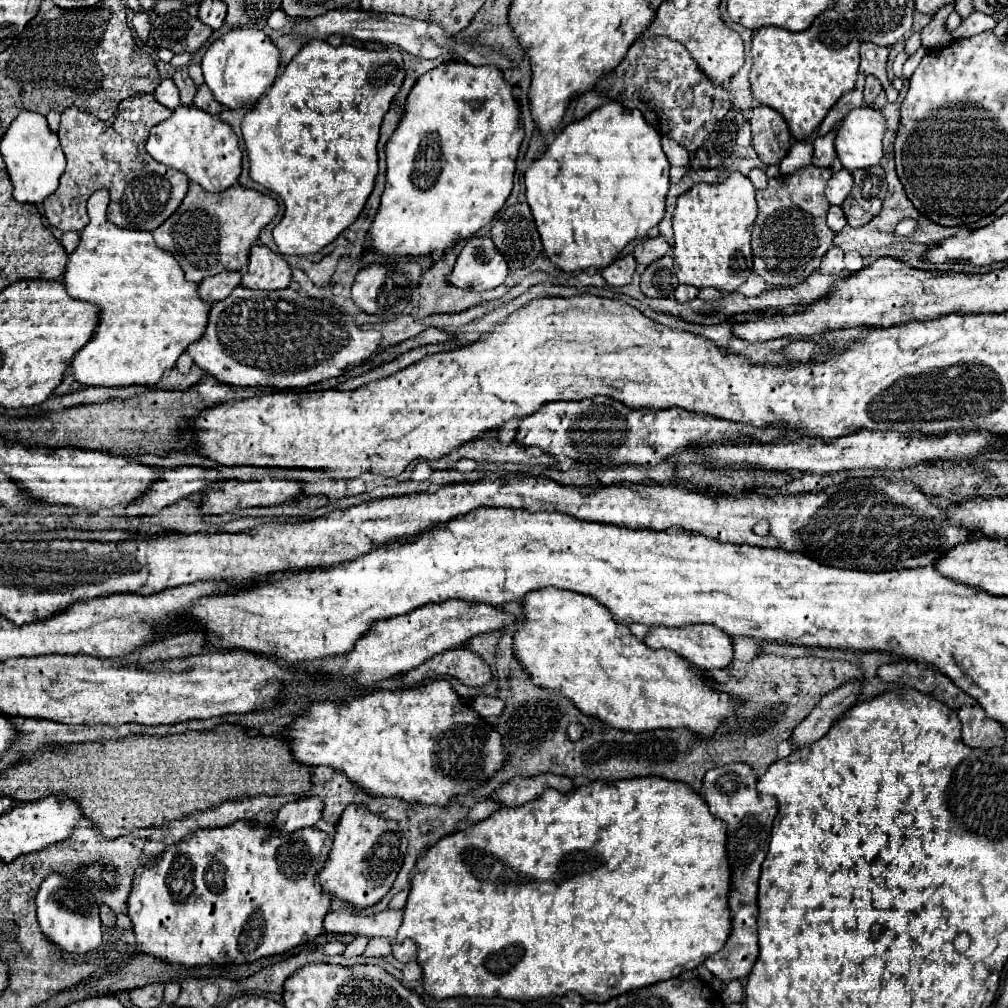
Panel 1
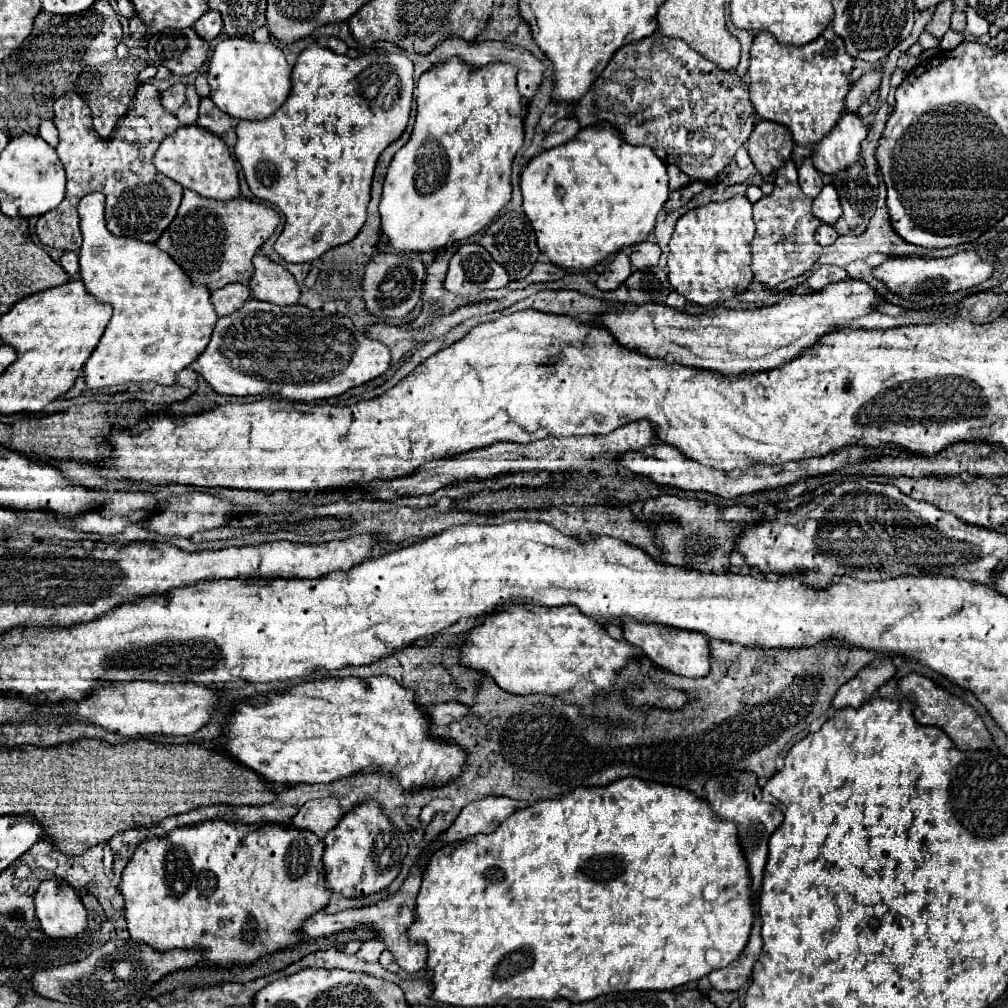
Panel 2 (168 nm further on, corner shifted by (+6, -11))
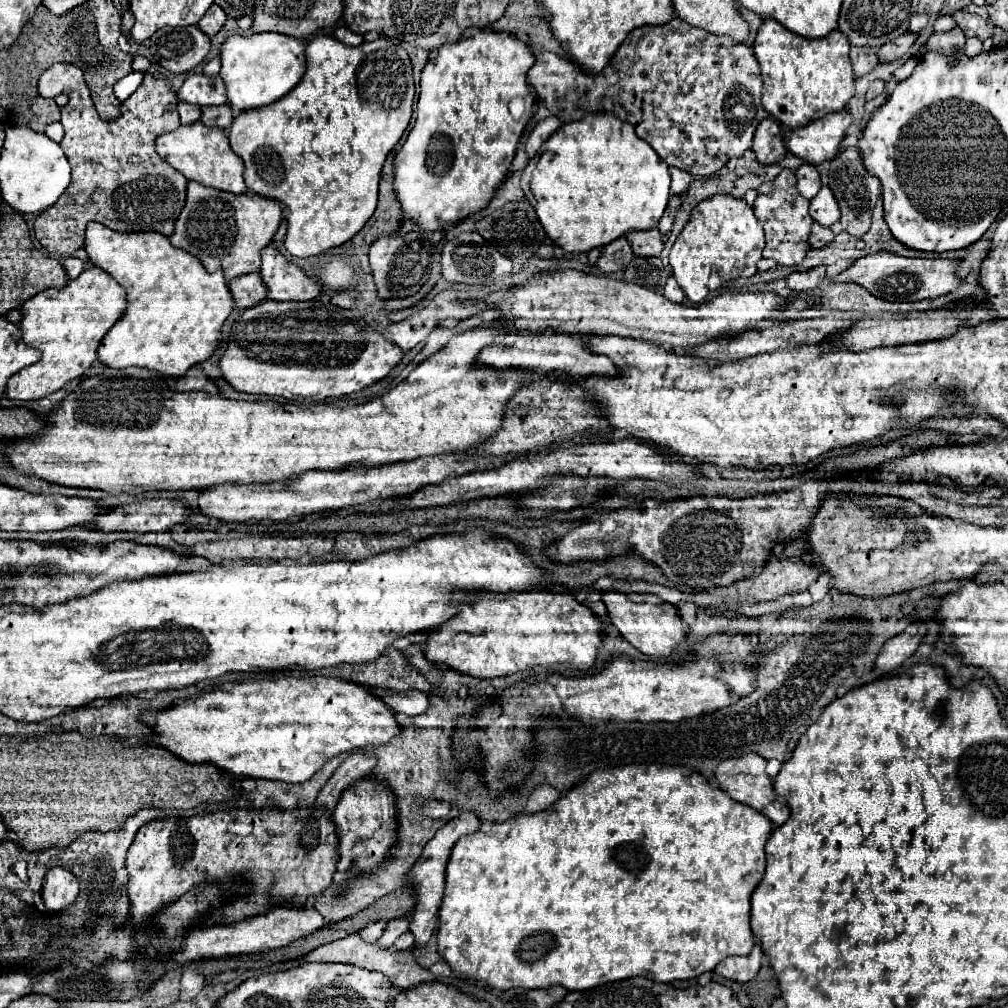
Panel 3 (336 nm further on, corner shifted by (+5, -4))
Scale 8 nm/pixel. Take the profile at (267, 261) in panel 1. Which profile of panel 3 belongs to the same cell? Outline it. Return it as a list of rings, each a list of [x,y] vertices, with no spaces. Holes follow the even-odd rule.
[[[273,246],[263,248],[261,252],[263,266],[261,278],[267,286],[267,298],[271,300],[315,300],[321,288],[305,276],[305,272],[279,254]]]

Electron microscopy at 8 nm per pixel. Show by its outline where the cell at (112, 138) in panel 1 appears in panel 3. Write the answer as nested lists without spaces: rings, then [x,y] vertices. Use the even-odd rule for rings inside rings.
[[[53,64],[41,78],[39,78],[39,94],[43,98],[57,98],[59,94],[67,94],[69,102],[61,108],[61,124],[65,128],[65,136],[61,140],[61,148],[71,164],[71,184],[63,192],[63,198],[55,202],[55,206],[41,212],[35,220],[35,236],[43,248],[49,252],[59,252],[71,256],[75,250],[81,248],[85,238],[87,222],[95,220],[119,232],[159,232],[169,236],[173,232],[175,220],[185,204],[185,190],[187,178],[177,172],[171,164],[167,164],[155,152],[155,138],[163,132],[179,128],[179,114],[177,114],[177,94],[169,88],[163,78],[155,78],[153,74],[145,72],[143,82],[139,88],[121,104],[121,116],[111,122],[103,122],[93,106],[89,88],[83,80],[83,72],[71,64]]]

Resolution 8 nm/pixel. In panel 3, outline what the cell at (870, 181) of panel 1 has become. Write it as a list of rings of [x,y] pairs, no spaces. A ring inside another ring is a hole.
[[[857,146],[845,148],[837,158],[831,160],[827,186],[833,190],[833,194],[835,194],[837,202],[839,202],[841,228],[851,236],[861,238],[869,230],[871,212],[873,212],[873,206],[875,206],[875,202],[877,202],[877,198],[881,194],[881,182],[879,182],[879,178],[867,174],[867,168],[863,166],[863,158],[861,158],[861,152],[859,152]]]

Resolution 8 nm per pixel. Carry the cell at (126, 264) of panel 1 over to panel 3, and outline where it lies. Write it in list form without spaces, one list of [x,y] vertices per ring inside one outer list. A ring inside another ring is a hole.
[[[97,222],[87,224],[85,250],[89,262],[111,274],[127,292],[125,316],[111,326],[109,334],[103,338],[97,350],[97,358],[103,366],[113,370],[137,366],[165,376],[183,376],[193,364],[199,364],[213,354],[219,344],[221,326],[233,310],[233,298],[221,270],[209,274],[199,260],[195,260],[185,250],[171,246],[169,238],[161,236],[159,232],[119,234]]]

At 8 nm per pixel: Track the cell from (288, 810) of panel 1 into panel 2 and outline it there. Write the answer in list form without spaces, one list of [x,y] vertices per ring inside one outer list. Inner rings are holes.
[[[326,797],[326,799],[312,799],[306,801],[298,815],[292,819],[294,827],[312,831],[318,839],[324,839],[324,835],[334,829],[334,825],[340,821],[340,799]]]

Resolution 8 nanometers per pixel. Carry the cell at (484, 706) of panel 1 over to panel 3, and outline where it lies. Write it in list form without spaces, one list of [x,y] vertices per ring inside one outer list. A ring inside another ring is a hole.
[[[383,688],[373,690],[391,710],[403,712],[407,716],[417,716],[427,712],[429,708],[429,694],[419,692],[419,690],[407,690],[407,692],[389,692]]]

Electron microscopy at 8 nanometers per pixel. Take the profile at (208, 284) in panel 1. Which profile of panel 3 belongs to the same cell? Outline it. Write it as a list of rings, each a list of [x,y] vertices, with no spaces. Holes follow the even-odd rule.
[[[257,272],[231,280],[229,290],[231,290],[231,296],[235,300],[235,310],[239,310],[239,312],[267,298],[265,284]]]

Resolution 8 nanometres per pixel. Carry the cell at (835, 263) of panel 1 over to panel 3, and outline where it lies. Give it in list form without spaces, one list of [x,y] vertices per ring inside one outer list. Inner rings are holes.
[[[817,266],[817,268],[805,270],[805,272],[793,272],[787,276],[789,288],[799,290],[799,292],[809,292],[809,290],[821,286],[823,280],[825,280],[825,266]]]

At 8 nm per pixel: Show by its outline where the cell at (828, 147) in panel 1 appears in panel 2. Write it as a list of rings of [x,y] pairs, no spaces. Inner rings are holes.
[[[806,157],[798,169],[798,179],[800,179],[800,187],[808,197],[816,197],[820,193],[820,189],[824,187],[820,173],[814,169],[810,157]]]

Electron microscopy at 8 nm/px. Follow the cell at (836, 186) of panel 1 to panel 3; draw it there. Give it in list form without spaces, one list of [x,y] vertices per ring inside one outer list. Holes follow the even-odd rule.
[[[823,186],[819,190],[819,194],[811,200],[809,214],[815,222],[819,222],[823,226],[831,226],[839,220],[839,204],[835,202],[835,196],[831,194],[829,186]]]

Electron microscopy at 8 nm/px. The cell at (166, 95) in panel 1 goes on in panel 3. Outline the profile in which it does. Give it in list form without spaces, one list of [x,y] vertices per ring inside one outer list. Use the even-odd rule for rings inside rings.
[[[189,74],[185,82],[181,84],[177,98],[181,102],[191,102],[199,106],[211,106],[211,104],[225,104],[225,86],[219,76],[209,78],[205,74]]]

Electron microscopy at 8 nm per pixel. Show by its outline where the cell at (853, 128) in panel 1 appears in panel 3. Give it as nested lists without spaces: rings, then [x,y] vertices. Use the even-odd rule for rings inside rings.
[[[841,110],[835,114],[827,114],[819,122],[811,122],[799,130],[785,130],[787,148],[803,158],[809,164],[823,164],[837,156],[839,146],[847,134],[847,128],[853,124],[853,116],[849,110]]]

